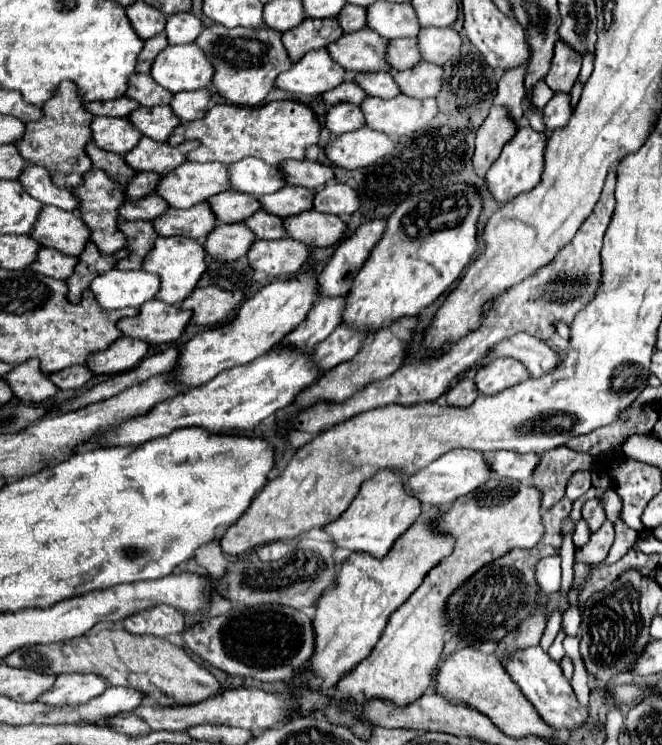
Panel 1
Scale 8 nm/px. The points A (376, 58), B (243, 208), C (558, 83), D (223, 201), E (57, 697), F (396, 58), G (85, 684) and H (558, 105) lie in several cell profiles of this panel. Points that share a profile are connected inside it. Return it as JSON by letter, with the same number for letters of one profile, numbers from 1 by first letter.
{"A":1,"B":2,"C":3,"D":2,"E":4,"F":5,"G":4,"H":6}

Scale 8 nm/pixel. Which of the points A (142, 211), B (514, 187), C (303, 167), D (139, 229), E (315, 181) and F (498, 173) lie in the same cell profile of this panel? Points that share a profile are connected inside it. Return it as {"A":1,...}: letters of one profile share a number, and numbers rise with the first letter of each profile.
{"A":1,"B":2,"C":3,"D":4,"E":3,"F":2}

